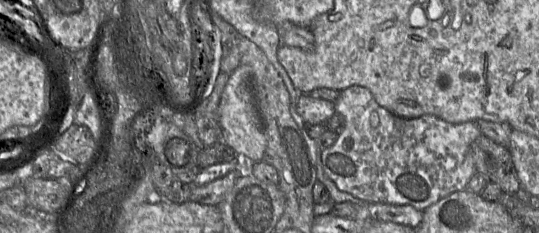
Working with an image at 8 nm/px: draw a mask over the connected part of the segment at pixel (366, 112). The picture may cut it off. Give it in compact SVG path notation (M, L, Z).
M353 85L340 91L337 100L334 102L335 112L344 118L344 129L338 135L334 144L321 151L321 165L326 176L335 183L337 188L343 192L347 192L354 197L361 199L367 203L385 203L392 205L411 205L419 211L424 211L447 195L466 189L466 185L470 178L476 173L475 163L473 161L470 146L479 136L484 136L478 129L474 121L463 123L450 123L434 115L423 115L417 118L402 118L393 115L384 107L380 106L374 99L371 91L363 86Z

